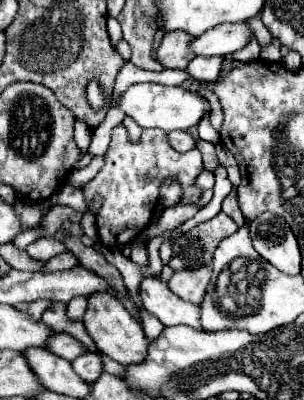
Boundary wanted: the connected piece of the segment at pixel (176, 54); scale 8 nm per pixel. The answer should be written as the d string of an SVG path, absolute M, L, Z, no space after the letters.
M176 30L176 34L166 34L156 54L158 62L172 70L186 70L188 62L196 58L196 54L190 50L190 44L192 38L188 38L188 34L180 34L180 30Z

